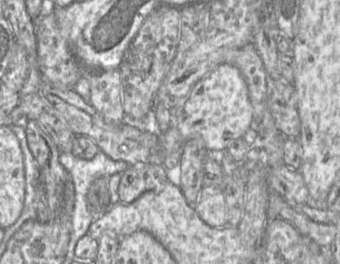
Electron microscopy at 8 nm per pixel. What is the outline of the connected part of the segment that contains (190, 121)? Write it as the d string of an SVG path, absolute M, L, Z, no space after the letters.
M227 62L201 78L181 105L169 109L171 126L177 127L184 140L200 137L208 151L225 151L231 141L244 135L253 119L246 82L238 68Z

